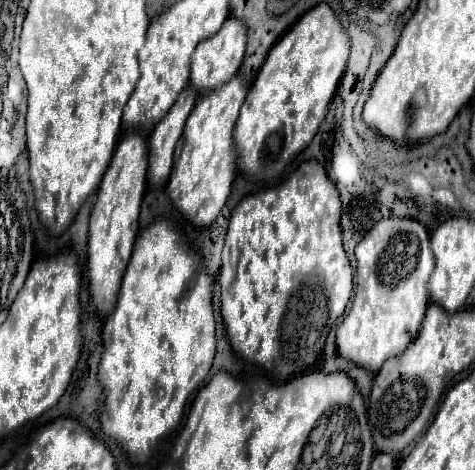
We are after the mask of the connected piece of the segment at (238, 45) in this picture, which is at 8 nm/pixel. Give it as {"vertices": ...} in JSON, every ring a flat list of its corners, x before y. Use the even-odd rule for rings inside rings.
{"vertices":[[229,16,215,36,201,40,197,44,193,58,191,58,191,84,199,92,205,92,205,90,213,90,215,86,221,86,223,82,229,82,229,78,239,70,239,66,243,62,245,42,247,42,245,24,239,18]]}

